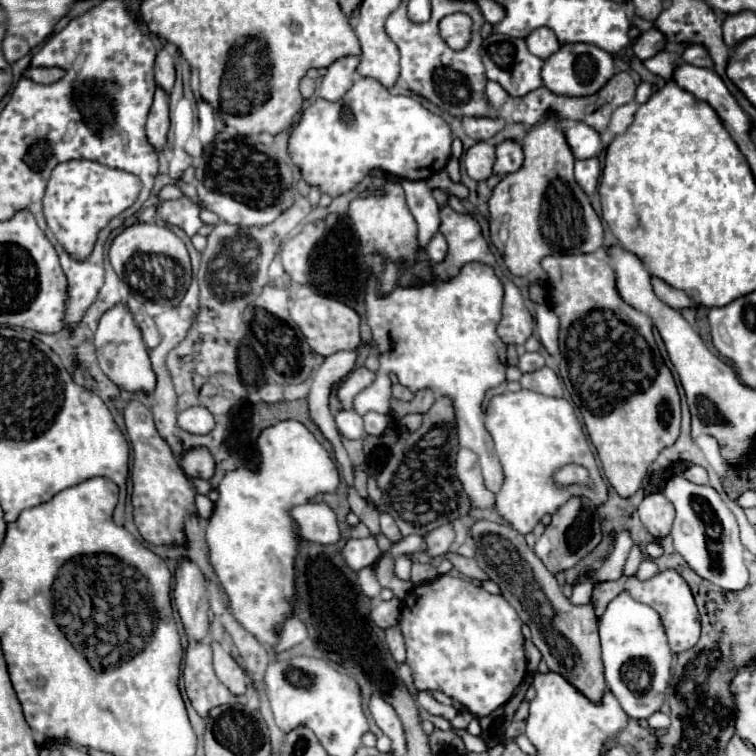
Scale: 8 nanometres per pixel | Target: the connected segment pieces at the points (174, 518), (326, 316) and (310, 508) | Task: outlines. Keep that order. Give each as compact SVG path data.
M137 399L129 401L125 405L123 417L125 417L127 435L133 447L131 503L133 503L135 525L141 537L153 545L163 545L163 543L183 543L185 545L183 525L185 525L185 515L195 513L195 487L183 475L169 445L157 433L151 411L141 401Z
M309 293L291 305L289 315L295 327L301 331L301 335L309 343L309 347L321 357L329 357L337 351L355 349L361 341L359 339L359 317L347 305L341 305L341 301L333 301L317 293Z
M295 505L289 509L289 517L295 521L297 533L307 541L321 545L331 545L339 541L337 519L327 505Z

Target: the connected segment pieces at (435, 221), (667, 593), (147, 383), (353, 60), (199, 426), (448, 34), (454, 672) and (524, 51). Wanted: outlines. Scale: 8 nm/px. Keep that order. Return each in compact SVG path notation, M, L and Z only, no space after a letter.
M403 179L401 187L407 195L407 205L417 221L419 233L417 233L417 247L425 249L431 237L439 231L441 217L439 217L439 205L431 195L431 189L423 181L409 181Z
M667 569L665 573L657 573L657 577L649 579L649 581L637 581L635 577L621 577L617 581L607 581L607 583L599 583L595 585L593 591L593 601L595 601L595 615L601 617L605 605L617 597L617 593L621 593L623 589L627 589L631 593L631 597L635 601L645 601L645 605L657 609L657 613L661 615L661 621L665 625L667 637L669 637L669 645L673 653L681 653L685 649L691 649L697 643L699 631L701 631L701 623L699 623L699 613L697 613L697 605L693 601L691 589L685 585L685 581L681 581L681 575L677 571Z
M117 303L109 311L103 313L99 327L95 331L95 347L97 347L97 361L103 373L121 389L127 391L153 391L155 389L155 373L151 369L151 361L147 355L145 341L141 337L141 329L137 327L133 313L125 303Z
M343 57L343 59L337 59L327 75L323 77L323 83L319 87L319 97L325 99L325 101L339 101L353 85L355 77L357 77L357 65L359 65L359 59L357 57Z
M189 407L187 411L181 411L177 415L177 423L193 435L205 435L215 427L215 419L205 407Z
M451 13L443 17L443 41L455 49L461 51L471 41L471 17L467 13Z
M443 573L433 581L413 587L401 603L399 617L399 629L407 649L407 665L413 673L413 687L417 691L443 691L451 699L463 703L477 717L493 713L513 695L527 673L521 625L519 615L505 601L505 597L487 593L471 579Z
M493 33L491 37L487 37L483 41L481 47L481 57L483 57L483 65L487 71L487 79L497 81L511 97L521 97L527 95L533 89L539 89L543 85L541 81L541 67L543 61L539 57L535 57L529 49L527 43L523 39L513 39L507 35L499 35Z

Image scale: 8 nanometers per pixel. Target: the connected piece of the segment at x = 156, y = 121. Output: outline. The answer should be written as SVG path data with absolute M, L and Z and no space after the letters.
M157 87L147 119L147 139L155 149L163 149L167 143L167 131L169 131L167 105L169 105L169 95L161 87Z

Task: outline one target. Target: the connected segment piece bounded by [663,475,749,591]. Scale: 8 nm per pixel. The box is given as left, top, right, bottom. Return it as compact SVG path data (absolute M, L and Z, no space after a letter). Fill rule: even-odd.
M675 475L665 483L663 495L671 501L675 507L675 521L671 529L675 551L687 561L687 565L705 581L725 589L725 591L739 591L749 581L749 571L745 565L745 549L739 541L739 527L735 515L729 511L721 495L711 485L693 485L683 475ZM705 521L715 521L719 525L719 533L707 535L705 533ZM719 549L719 551L715 551Z

